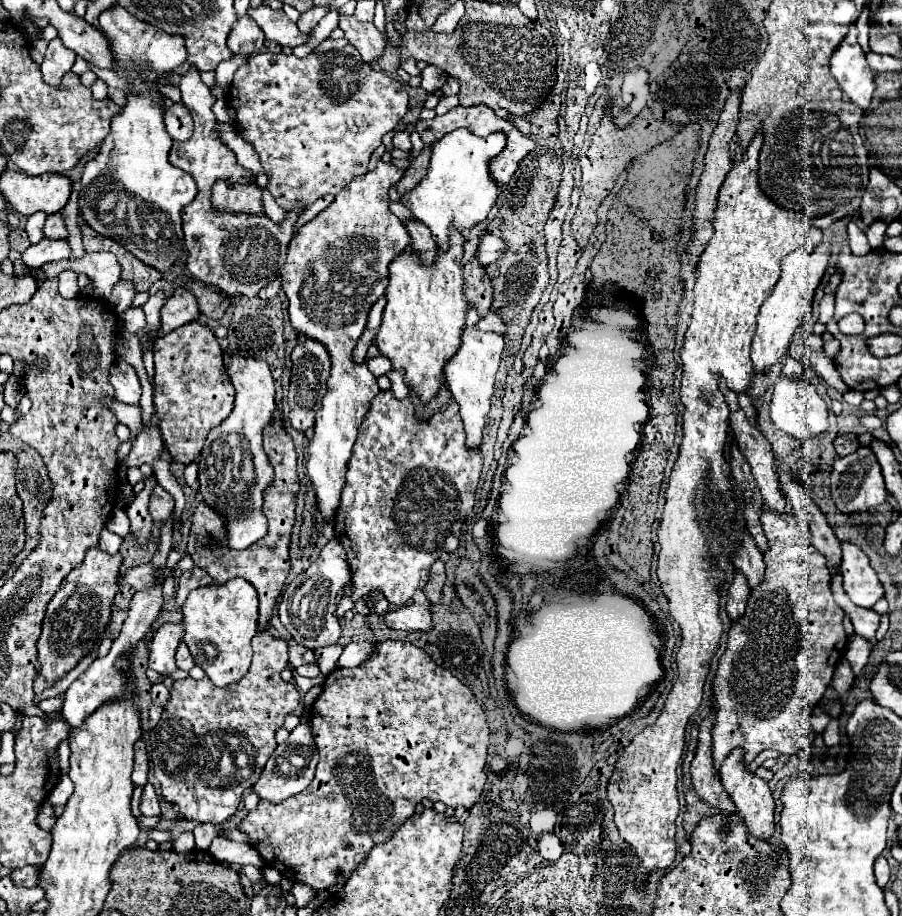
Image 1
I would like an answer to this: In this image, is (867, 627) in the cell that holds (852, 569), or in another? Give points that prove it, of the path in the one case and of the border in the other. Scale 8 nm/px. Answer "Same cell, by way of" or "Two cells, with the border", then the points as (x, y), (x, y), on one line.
Two cells, with the border (840, 572), (841, 576), (843, 576), (843, 588), (847, 596), (850, 598), (851, 602), (855, 603), (857, 606), (860, 606), (861, 608), (872, 609)

